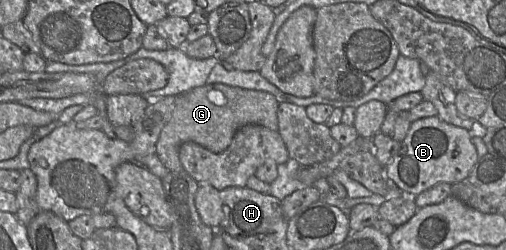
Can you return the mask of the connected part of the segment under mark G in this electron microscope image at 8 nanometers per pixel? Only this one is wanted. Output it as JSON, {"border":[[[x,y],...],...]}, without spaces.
{"border":[[[220,83],[206,84],[176,95],[172,117],[161,131],[156,145],[156,154],[169,171],[184,171],[179,159],[179,147],[183,143],[194,142],[213,153],[221,153],[228,148],[235,132],[244,125],[261,125],[270,130],[278,131],[278,105],[276,98],[268,92],[242,89]]]}

